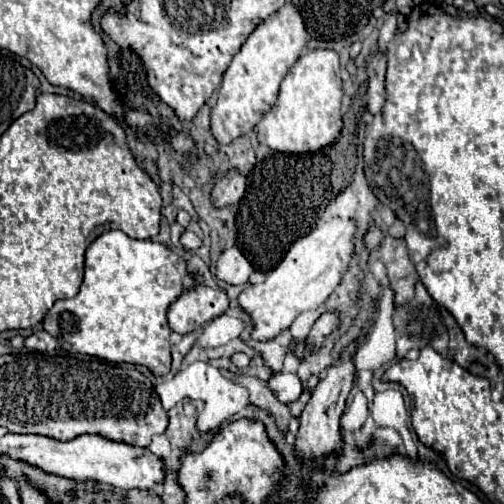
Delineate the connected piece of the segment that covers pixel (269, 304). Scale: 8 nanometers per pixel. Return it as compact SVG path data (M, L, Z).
M331 219L319 223L307 237L301 237L285 255L285 259L269 273L267 281L249 285L239 295L239 305L253 317L253 337L269 341L287 329L297 315L323 305L331 291L339 285L343 271L353 257L353 235L355 223L351 219Z

